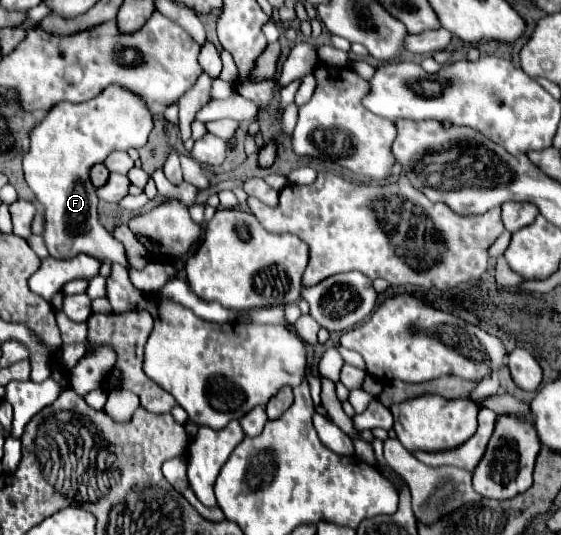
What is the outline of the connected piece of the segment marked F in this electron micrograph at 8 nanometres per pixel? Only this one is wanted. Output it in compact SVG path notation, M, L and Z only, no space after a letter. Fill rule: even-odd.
M108 86L88 102L60 102L52 106L48 116L30 132L24 176L36 200L46 208L44 240L52 258L70 260L84 252L128 266L124 246L98 220L98 196L90 182L90 168L96 162L104 162L114 150L142 148L152 126L152 114L140 96L122 86Z

